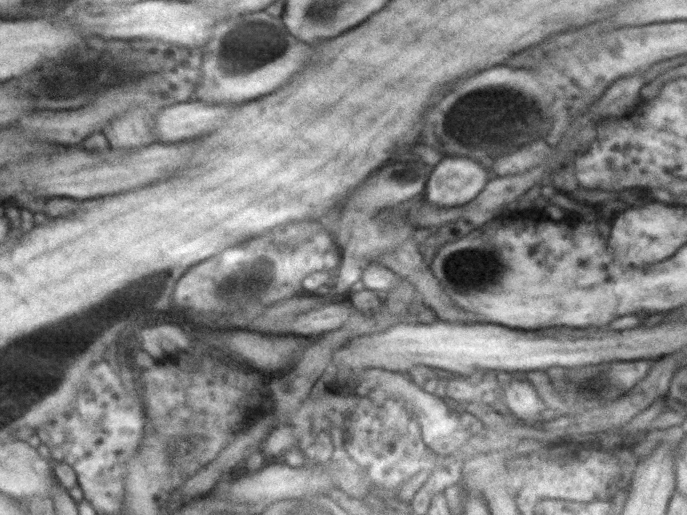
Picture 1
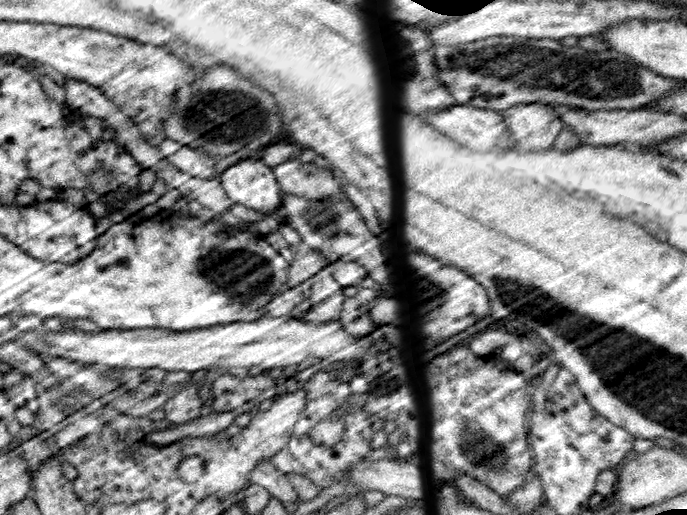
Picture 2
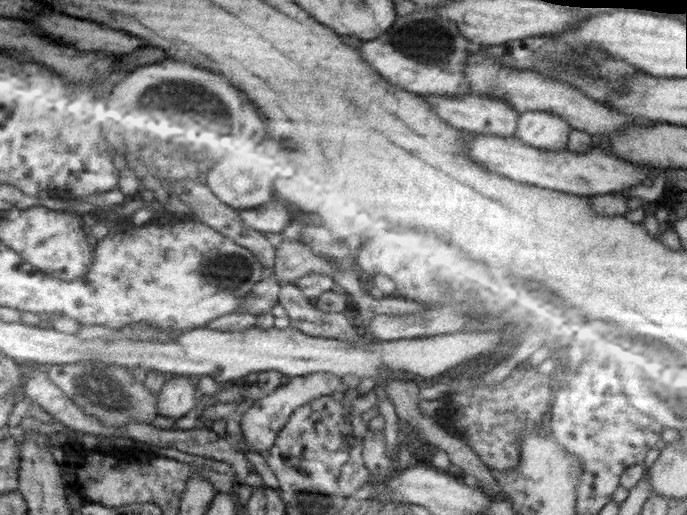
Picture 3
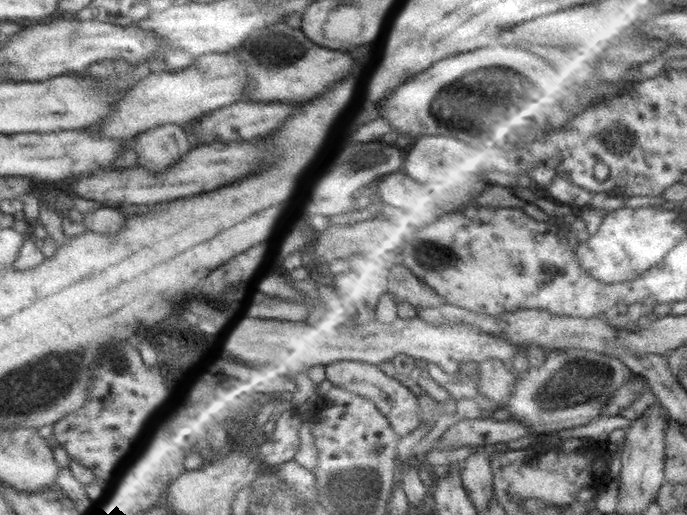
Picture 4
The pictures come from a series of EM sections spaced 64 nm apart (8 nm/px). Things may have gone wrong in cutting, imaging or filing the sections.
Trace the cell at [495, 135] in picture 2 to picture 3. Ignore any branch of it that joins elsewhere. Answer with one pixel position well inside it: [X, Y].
[476, 115]

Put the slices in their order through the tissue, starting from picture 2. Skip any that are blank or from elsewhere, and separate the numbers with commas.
2, 1, 3, 4

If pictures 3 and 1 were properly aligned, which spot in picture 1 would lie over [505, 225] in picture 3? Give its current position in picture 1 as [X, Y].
[172, 228]

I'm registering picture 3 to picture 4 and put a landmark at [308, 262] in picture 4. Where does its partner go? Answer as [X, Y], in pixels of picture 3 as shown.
[371, 284]

